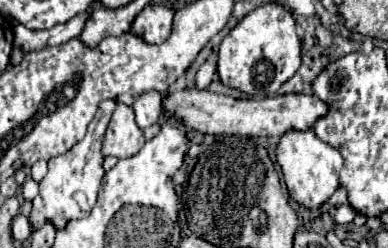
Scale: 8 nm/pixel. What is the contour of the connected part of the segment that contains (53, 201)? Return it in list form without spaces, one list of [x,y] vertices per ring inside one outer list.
[[[106,99],[100,103],[96,119],[90,123],[90,129],[86,133],[86,137],[74,145],[70,151],[66,151],[64,155],[52,157],[48,161],[48,173],[46,177],[38,183],[40,185],[40,193],[34,197],[32,201],[32,213],[30,213],[30,223],[32,229],[40,229],[44,225],[44,221],[52,221],[52,225],[56,229],[66,227],[68,221],[72,219],[84,219],[90,215],[92,207],[96,205],[96,197],[98,197],[98,189],[100,189],[100,181],[104,177],[104,169],[102,169],[102,137],[104,131],[108,127],[108,121],[112,117],[112,111],[116,109],[116,101]]]

